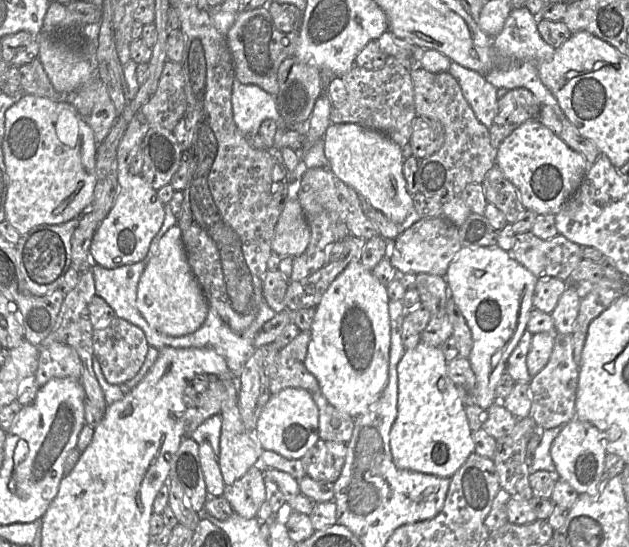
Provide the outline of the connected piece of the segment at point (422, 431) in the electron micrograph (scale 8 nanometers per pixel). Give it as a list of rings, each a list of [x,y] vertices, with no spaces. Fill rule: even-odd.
[[[420,341],[416,348],[405,350],[397,373],[398,411],[389,434],[393,462],[400,469],[450,479],[474,453],[475,445],[465,406],[448,376],[441,348]]]

